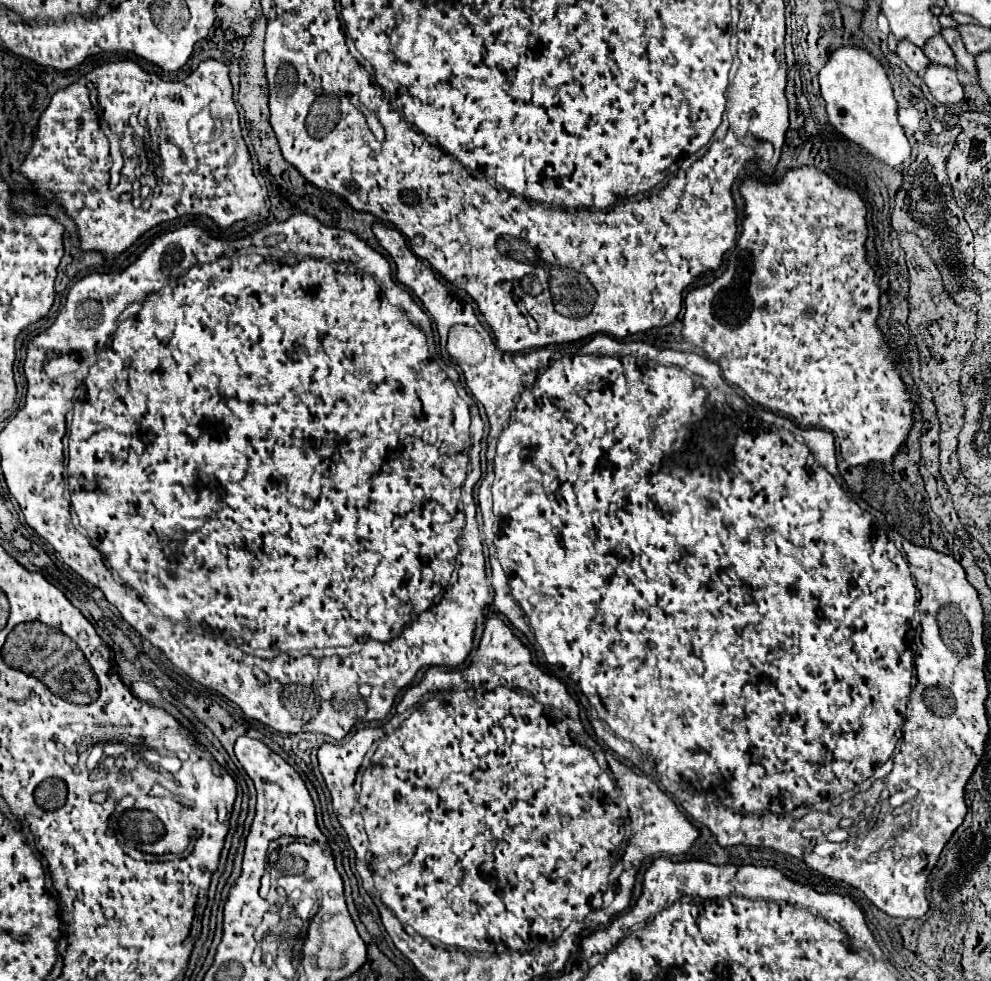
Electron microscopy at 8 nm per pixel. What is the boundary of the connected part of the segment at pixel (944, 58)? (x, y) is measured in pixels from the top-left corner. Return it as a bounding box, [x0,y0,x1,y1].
[923,34,955,68]

